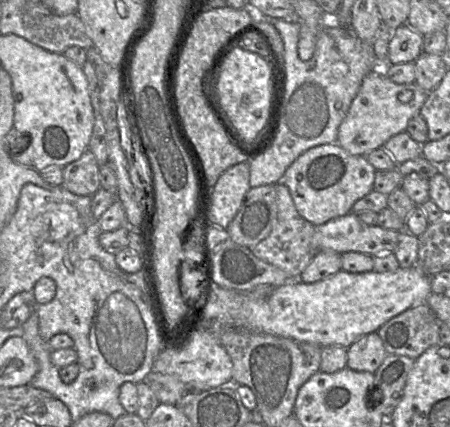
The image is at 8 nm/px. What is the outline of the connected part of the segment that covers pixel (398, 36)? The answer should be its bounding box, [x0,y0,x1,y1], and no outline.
[388,23,423,64]

